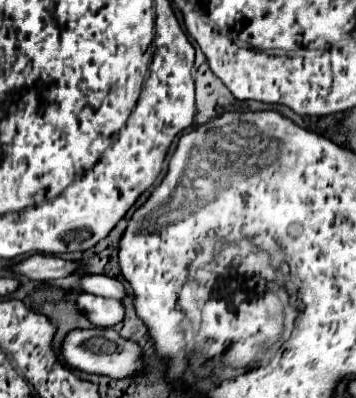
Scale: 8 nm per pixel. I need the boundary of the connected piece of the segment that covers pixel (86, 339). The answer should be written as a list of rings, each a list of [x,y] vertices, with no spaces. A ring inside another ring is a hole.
[[[75,328],[75,330],[67,332],[67,336],[63,338],[61,354],[63,354],[65,362],[77,370],[105,374],[111,378],[133,376],[141,368],[139,346],[121,338],[113,328]]]

